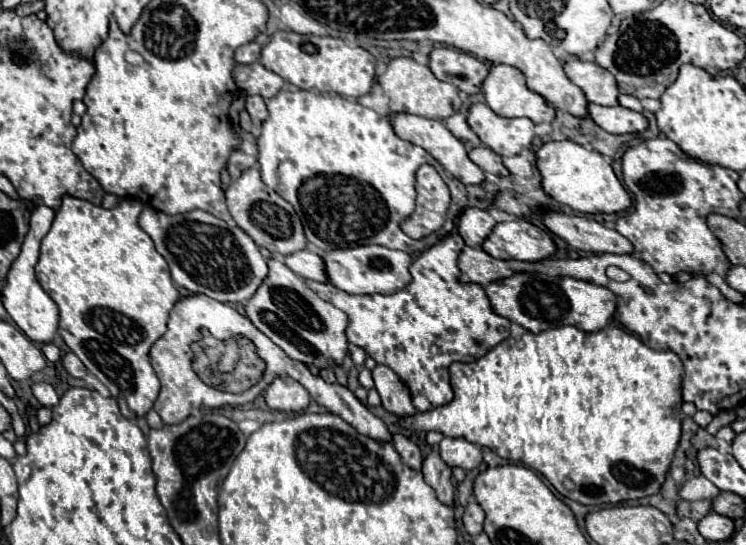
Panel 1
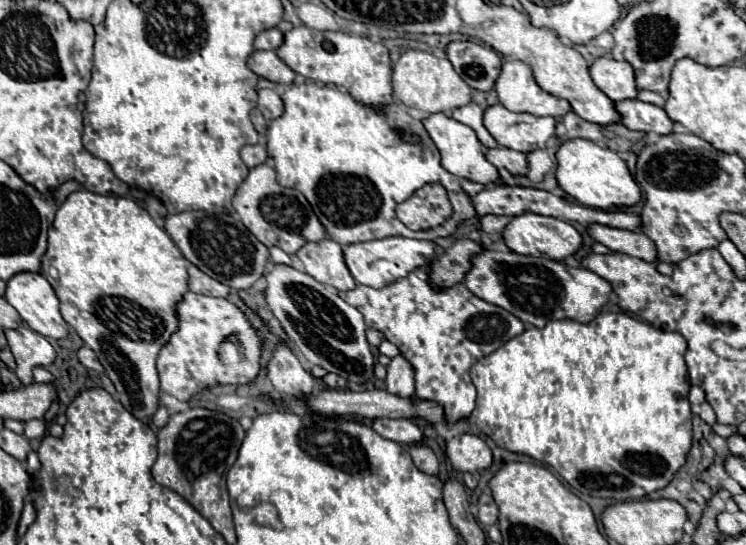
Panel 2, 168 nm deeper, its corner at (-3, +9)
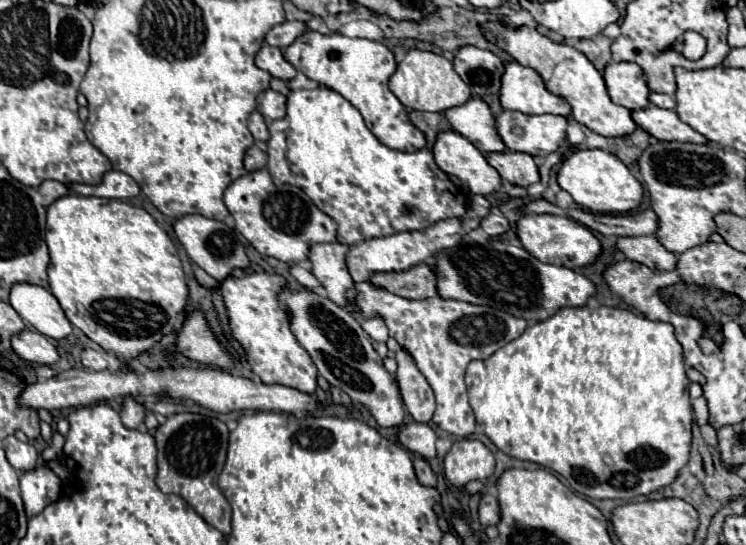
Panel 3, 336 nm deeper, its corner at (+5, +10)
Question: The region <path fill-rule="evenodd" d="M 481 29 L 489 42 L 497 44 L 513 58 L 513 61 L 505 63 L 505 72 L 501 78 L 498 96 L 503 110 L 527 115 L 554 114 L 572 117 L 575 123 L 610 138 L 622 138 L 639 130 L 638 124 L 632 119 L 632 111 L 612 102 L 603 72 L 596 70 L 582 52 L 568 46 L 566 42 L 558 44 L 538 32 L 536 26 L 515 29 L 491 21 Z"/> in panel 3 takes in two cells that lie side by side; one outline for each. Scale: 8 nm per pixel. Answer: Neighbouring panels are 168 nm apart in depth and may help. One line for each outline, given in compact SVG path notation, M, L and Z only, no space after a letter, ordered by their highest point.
M491 21L485 23L483 36L497 44L512 56L515 62L521 66L529 66L542 76L546 88L564 98L572 106L571 117L575 123L587 127L592 132L610 138L622 138L639 130L638 124L632 119L632 111L624 106L614 104L610 99L603 72L596 70L596 67L582 52L568 46L566 42L558 44L554 40L538 32L536 26L522 26L513 28L502 25L499 22Z
M514 60L505 63L498 96L503 110L527 115L554 114L571 117L572 106L564 98L552 94L536 70L521 66Z

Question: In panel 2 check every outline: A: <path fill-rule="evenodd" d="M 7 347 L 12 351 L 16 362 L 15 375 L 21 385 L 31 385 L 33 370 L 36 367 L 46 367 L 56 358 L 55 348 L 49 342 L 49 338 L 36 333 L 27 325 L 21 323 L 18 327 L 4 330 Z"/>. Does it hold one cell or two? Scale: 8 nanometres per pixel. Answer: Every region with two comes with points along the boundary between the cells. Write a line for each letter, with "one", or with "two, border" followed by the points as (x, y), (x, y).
A: one

